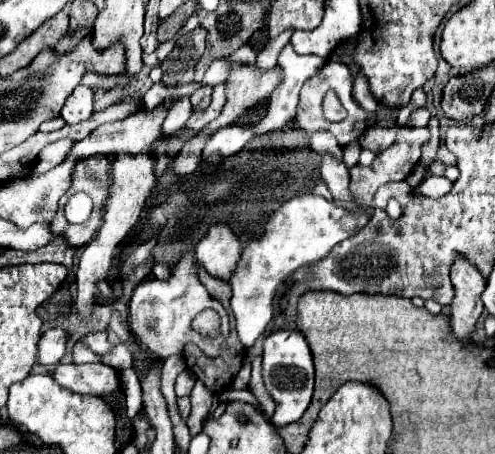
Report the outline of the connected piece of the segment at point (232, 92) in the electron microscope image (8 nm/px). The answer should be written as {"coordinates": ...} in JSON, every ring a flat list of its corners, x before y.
{"coordinates":[[234,65,232,73,226,81,226,105,218,119,214,119,204,131,216,133,216,129,222,129,226,125,232,125,232,121,244,113,244,109,254,107,258,101,270,97,270,93,280,85,282,71,278,65,270,71,264,71,262,75,256,73,254,65]]}

